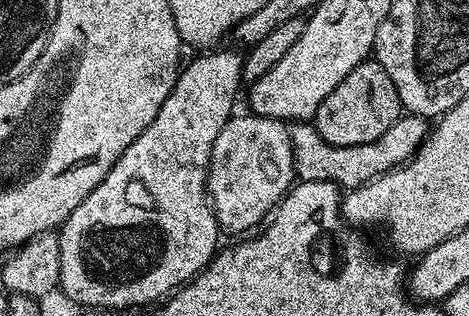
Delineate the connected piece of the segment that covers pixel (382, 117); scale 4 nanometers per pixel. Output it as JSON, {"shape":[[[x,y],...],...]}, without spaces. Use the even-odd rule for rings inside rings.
{"shape":[[[367,59],[319,103],[319,111],[315,124],[319,135],[327,139],[327,143],[339,147],[355,147],[359,143],[371,143],[371,139],[379,139],[391,123],[403,116],[399,91],[395,91],[395,83],[391,83],[391,75],[383,71],[376,59]]]}

